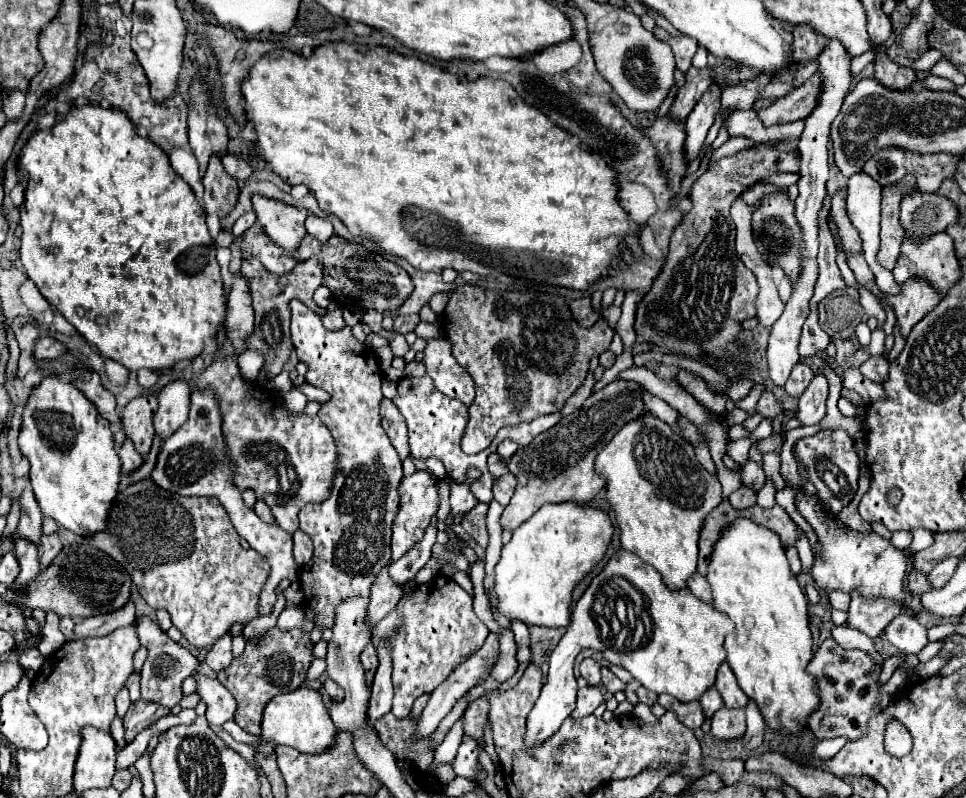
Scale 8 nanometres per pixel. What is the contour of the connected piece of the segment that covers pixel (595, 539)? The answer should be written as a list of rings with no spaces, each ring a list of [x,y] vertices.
[[[574,500],[544,504],[540,512],[514,530],[512,540],[502,548],[500,562],[496,564],[494,594],[498,596],[498,604],[494,610],[510,620],[518,618],[554,628],[568,626],[572,590],[604,558],[612,534],[614,526],[602,508]]]

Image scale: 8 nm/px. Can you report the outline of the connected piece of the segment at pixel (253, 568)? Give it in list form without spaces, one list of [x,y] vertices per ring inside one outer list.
[[[148,478],[124,488],[124,494],[114,500],[108,530],[84,540],[122,564],[132,576],[140,596],[154,610],[168,610],[172,624],[194,648],[212,646],[220,636],[224,636],[224,632],[232,628],[234,622],[246,624],[256,618],[256,602],[260,588],[268,578],[268,564],[264,564],[264,558],[258,552],[244,550],[240,546],[240,536],[216,498],[182,498],[164,492],[154,484],[154,480]]]

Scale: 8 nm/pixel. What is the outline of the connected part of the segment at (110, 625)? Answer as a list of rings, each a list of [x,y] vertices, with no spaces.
[[[130,600],[120,612],[108,612],[106,616],[92,616],[88,620],[78,620],[76,628],[74,628],[74,636],[68,640],[80,640],[80,638],[88,638],[88,636],[104,636],[124,624],[130,624],[132,620],[136,620],[136,614],[134,614],[134,602]]]

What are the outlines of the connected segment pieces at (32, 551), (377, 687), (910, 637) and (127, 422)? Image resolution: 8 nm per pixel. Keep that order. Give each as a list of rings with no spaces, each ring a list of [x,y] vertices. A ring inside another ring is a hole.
[[[16,536],[14,542],[16,542],[14,554],[22,568],[20,576],[16,578],[14,584],[24,584],[24,580],[32,580],[32,576],[36,576],[36,572],[40,572],[40,548],[22,536]]]
[[[382,640],[382,644],[376,648],[378,650],[378,670],[374,674],[374,690],[370,698],[370,708],[368,708],[368,718],[370,722],[376,722],[380,716],[388,714],[392,710],[392,656],[390,656],[390,646],[388,640]]]
[[[898,616],[886,628],[886,638],[904,654],[918,654],[926,644],[926,628],[910,616]]]
[[[148,394],[148,396],[138,396],[130,400],[130,404],[124,406],[120,412],[122,430],[142,456],[150,452],[150,446],[154,440],[154,432],[152,432],[154,410],[156,410],[156,394]]]

